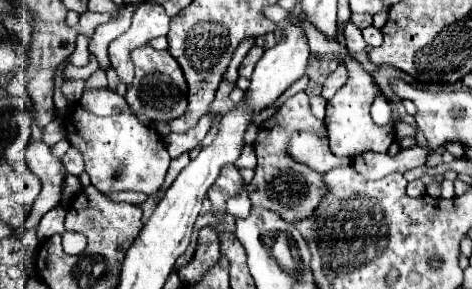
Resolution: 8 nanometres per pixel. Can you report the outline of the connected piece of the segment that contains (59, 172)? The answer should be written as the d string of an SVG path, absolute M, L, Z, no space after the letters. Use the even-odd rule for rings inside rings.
M31 140L31 144L27 146L27 162L43 184L37 202L33 204L33 210L25 220L25 228L31 230L39 224L45 212L49 212L61 202L61 192L63 192L63 182L67 172L61 160L51 154L51 148L43 140Z

